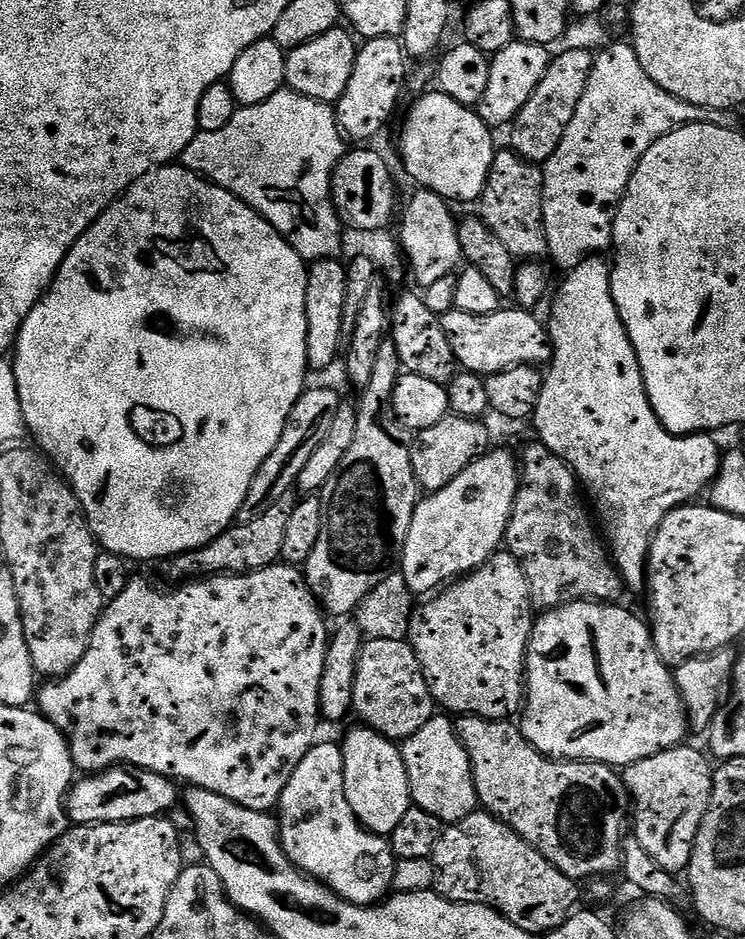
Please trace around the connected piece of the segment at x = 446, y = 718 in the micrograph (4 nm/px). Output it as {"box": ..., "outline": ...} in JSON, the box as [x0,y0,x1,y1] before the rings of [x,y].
{"box":[400,715,477,826],"outline":[[[451,715],[432,716],[430,722],[426,722],[422,730],[418,730],[418,734],[410,734],[410,738],[403,741],[400,753],[412,787],[412,802],[415,807],[426,810],[426,814],[434,814],[434,818],[438,818],[446,826],[465,820],[470,813],[477,811],[472,763]]]}

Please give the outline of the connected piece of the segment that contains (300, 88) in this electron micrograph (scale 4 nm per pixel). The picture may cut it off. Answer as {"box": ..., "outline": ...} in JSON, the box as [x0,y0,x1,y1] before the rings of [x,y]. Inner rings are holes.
{"box":[285,26,358,106],"outline":[[[337,26],[326,34],[291,49],[286,55],[285,85],[306,98],[335,106],[346,94],[346,86],[354,74],[358,40],[347,27]]]}

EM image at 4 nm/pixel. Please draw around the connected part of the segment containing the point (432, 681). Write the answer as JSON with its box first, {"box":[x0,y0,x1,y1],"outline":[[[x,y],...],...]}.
{"box":[407,551,534,720],"outline":[[[496,551],[482,567],[453,580],[421,604],[424,605],[421,608],[419,605],[409,618],[407,639],[422,666],[426,686],[437,705],[452,714],[471,714],[487,720],[508,720],[515,712],[517,715],[526,695],[528,643],[534,623],[534,601],[526,574],[512,553]]]}

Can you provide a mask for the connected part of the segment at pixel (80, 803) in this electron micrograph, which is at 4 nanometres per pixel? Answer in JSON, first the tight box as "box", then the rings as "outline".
{"box":[68,766,181,826],"outline":[[[117,766],[105,772],[84,774],[68,789],[68,819],[73,825],[79,826],[117,824],[127,820],[164,816],[181,799],[181,789],[176,788],[179,788],[177,781],[145,768]]]}

